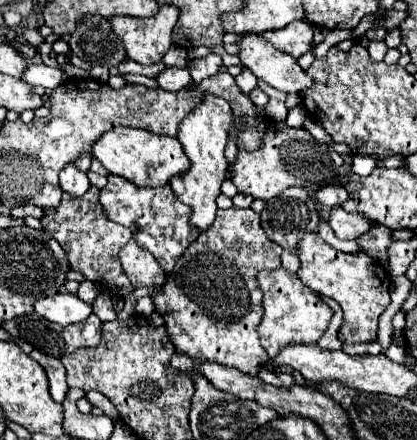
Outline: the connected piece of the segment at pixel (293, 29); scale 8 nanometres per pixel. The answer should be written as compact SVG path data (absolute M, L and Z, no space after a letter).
M293 22L291 26L275 32L263 32L263 38L275 48L291 54L293 58L303 56L313 42L313 26L309 22Z

